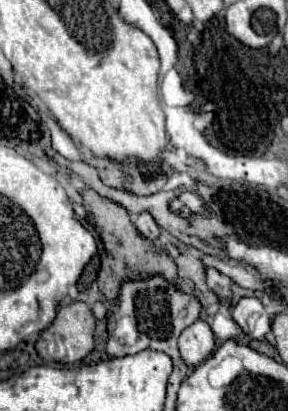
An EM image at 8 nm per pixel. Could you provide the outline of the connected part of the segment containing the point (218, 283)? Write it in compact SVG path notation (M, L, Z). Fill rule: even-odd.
M206 268L206 278L208 278L210 290L212 290L218 298L222 298L222 300L226 300L226 302L230 304L230 300L232 300L232 280L230 280L228 276L220 274L220 272L214 270L214 268Z

